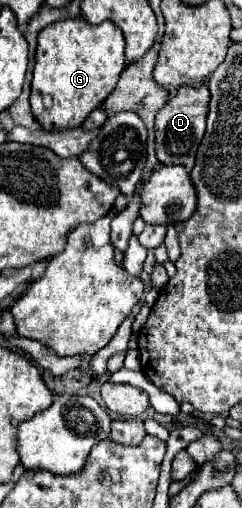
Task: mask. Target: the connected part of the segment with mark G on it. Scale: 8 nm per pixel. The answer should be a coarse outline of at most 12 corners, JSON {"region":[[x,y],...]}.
{"region":[[78,17],[38,35],[30,105],[80,127],[112,93],[124,37]]}

